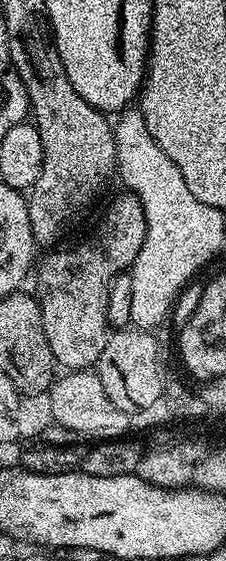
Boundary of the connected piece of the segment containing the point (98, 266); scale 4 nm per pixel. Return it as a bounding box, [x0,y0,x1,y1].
[38,194,146,370]

